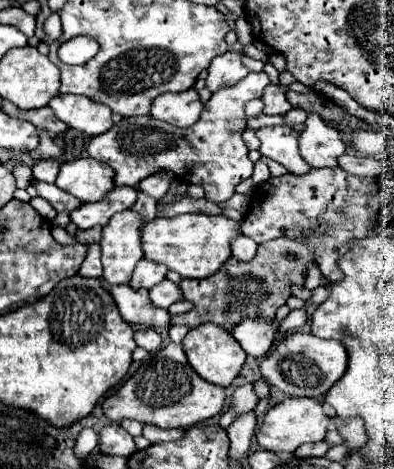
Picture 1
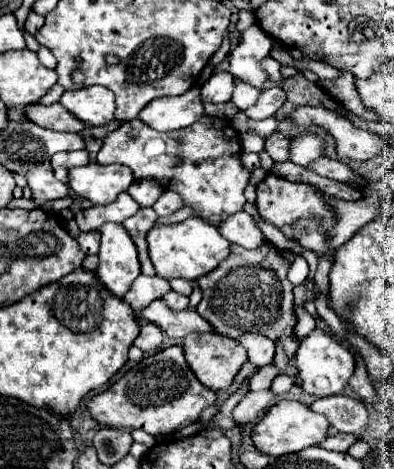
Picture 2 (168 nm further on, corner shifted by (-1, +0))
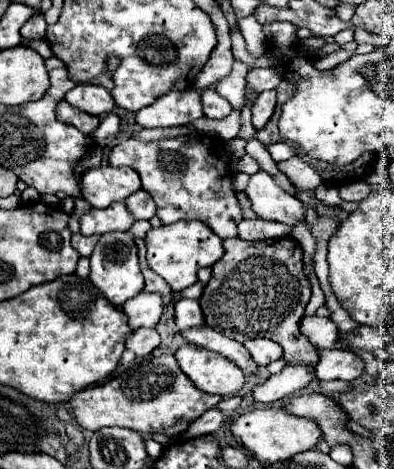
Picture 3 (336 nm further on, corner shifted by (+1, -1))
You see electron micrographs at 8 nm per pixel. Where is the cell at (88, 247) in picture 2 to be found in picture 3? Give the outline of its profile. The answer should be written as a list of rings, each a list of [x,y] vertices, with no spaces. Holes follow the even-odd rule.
[[[74,234],[72,236],[72,246],[80,252],[80,256],[90,256],[96,242],[100,236],[82,236],[82,234]]]

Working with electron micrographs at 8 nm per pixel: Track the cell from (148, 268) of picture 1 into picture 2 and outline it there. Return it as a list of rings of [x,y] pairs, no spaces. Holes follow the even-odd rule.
[[[140,275],[132,283],[130,291],[124,295],[124,301],[128,301],[130,307],[134,309],[134,313],[138,315],[146,305],[150,305],[156,299],[162,299],[168,291],[170,291],[170,283],[162,281],[162,277]]]

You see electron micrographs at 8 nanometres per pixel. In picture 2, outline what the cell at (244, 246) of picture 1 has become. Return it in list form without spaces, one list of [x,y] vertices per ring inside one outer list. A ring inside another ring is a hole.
[[[244,211],[228,217],[218,229],[222,237],[226,237],[230,243],[242,245],[246,249],[256,249],[264,243],[264,233],[256,227],[254,219]]]

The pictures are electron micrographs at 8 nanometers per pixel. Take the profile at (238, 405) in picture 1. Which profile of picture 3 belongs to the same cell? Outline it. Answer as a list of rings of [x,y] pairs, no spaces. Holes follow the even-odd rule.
[[[286,236],[260,242],[228,238],[224,240],[224,250],[224,258],[212,266],[212,278],[198,300],[206,324],[238,342],[248,338],[268,338],[278,342],[288,366],[306,364],[312,368],[318,362],[316,350],[298,328],[312,294],[310,282],[302,274],[300,244]]]

